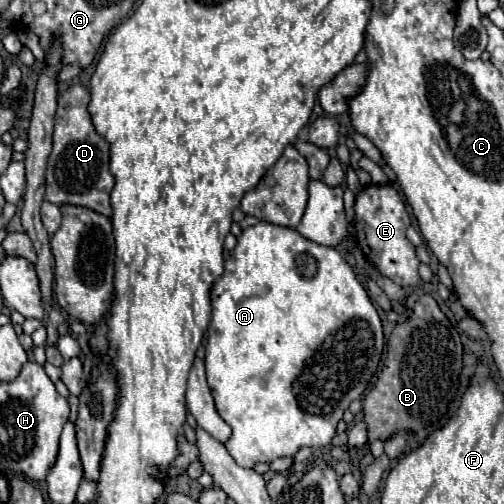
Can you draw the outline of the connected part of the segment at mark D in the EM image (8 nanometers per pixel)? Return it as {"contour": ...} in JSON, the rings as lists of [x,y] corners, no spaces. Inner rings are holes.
{"contour":[[[74,85],[58,97],[58,111],[54,123],[54,147],[46,171],[46,199],[54,205],[82,205],[106,217],[112,215],[110,193],[114,177],[108,169],[108,143],[100,137],[88,115],[88,89]]]}

